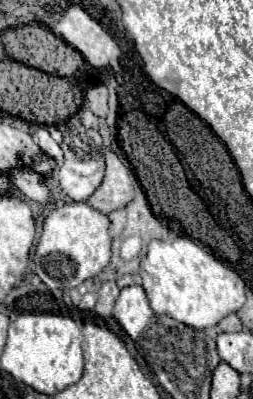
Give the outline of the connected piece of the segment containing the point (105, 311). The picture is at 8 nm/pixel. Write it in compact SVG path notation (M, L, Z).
M108 280L100 286L98 290L98 304L96 304L96 312L102 316L102 318L108 318L114 310L114 302L120 294L120 288L116 286L114 280Z

